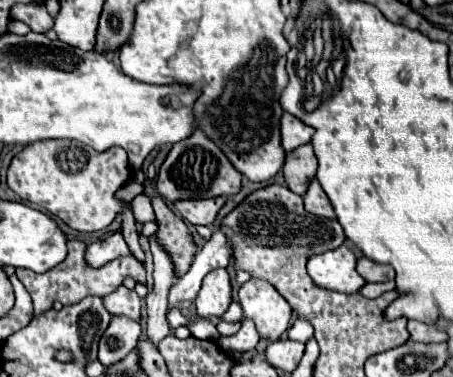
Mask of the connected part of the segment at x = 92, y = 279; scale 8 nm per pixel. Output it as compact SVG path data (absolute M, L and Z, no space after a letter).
M69 241L69 255L63 263L59 263L57 267L53 267L51 271L47 273L33 273L29 269L17 269L17 277L19 281L25 285L27 291L31 291L31 299L33 299L33 307L35 307L35 315L41 315L41 311L47 311L51 309L53 301L61 301L63 305L73 305L81 299L85 299L87 295L99 295L99 297L105 297L109 295L113 289L121 287L125 277L131 277L135 283L143 283L147 285L147 279L145 279L145 269L143 265L135 259L135 257L119 257L111 263L107 263L105 267L101 269L91 269L87 267L85 263L85 243L83 241Z

